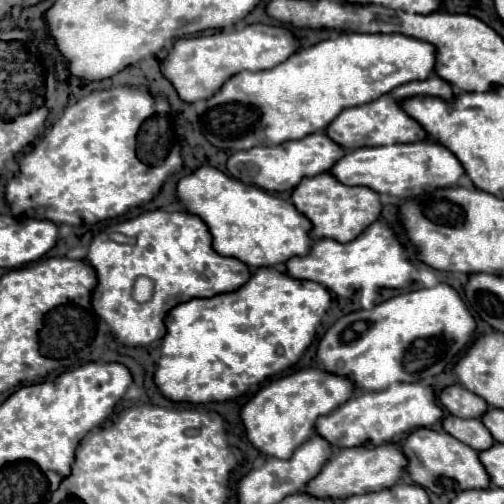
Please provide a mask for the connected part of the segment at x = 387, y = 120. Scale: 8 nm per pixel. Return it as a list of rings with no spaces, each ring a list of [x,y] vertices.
[[[431,75],[425,81],[413,81],[413,83],[405,83],[401,87],[395,87],[391,93],[381,95],[379,99],[359,105],[359,107],[351,107],[341,111],[341,115],[327,127],[327,135],[339,143],[341,147],[345,147],[347,151],[359,149],[359,147],[379,147],[379,145],[393,145],[393,143],[415,143],[415,141],[425,141],[427,133],[425,129],[413,119],[409,117],[403,109],[401,109],[401,101],[415,97],[415,95],[429,95],[429,97],[441,97],[443,101],[451,101],[455,91],[453,87],[443,81],[437,75]]]

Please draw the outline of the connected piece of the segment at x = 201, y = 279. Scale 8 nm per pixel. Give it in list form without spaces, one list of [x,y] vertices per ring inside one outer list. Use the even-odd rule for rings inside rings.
[[[155,209],[121,223],[117,231],[125,233],[129,243],[119,245],[105,231],[92,240],[87,261],[95,267],[99,279],[93,291],[93,309],[125,345],[147,345],[163,339],[169,309],[195,297],[235,291],[251,277],[243,261],[227,259],[211,247],[209,227],[193,213]],[[141,275],[155,281],[155,295],[149,303],[137,303],[133,299],[133,283]]]

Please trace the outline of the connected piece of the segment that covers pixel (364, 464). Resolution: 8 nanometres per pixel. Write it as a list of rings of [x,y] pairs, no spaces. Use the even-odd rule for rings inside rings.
[[[383,443],[377,447],[349,447],[339,449],[333,453],[333,457],[325,463],[321,473],[309,481],[305,491],[315,497],[333,497],[333,499],[345,499],[349,495],[357,493],[371,493],[393,487],[403,471],[407,467],[407,457],[401,451],[399,443]]]

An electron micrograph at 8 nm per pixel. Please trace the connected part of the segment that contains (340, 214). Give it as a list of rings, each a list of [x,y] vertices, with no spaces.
[[[319,173],[315,177],[305,177],[295,187],[291,195],[295,207],[309,217],[313,223],[311,235],[315,239],[331,237],[341,243],[357,239],[373,221],[377,221],[381,213],[381,201],[379,195],[369,187],[347,187],[339,183],[331,173]]]

